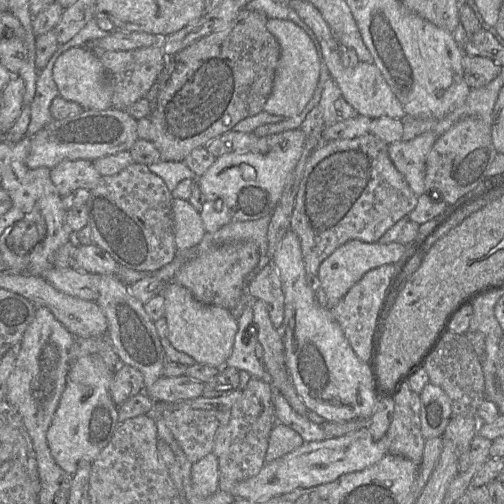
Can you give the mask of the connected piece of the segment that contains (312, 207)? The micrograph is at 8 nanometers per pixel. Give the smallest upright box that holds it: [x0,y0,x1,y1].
[290,134,418,281]

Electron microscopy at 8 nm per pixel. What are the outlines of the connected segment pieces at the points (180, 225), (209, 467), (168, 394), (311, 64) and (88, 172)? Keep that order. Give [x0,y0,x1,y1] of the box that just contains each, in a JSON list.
[[172,198,206,251],[191,452,219,498],[146,375,204,402],[263,18,320,118],[50,160,101,196]]

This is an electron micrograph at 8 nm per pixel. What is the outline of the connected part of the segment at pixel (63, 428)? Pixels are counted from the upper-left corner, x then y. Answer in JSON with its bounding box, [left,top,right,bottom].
[46,339,119,476]

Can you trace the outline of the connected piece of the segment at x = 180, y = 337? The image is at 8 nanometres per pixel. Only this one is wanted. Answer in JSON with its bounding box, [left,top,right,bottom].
[163,282,238,368]

